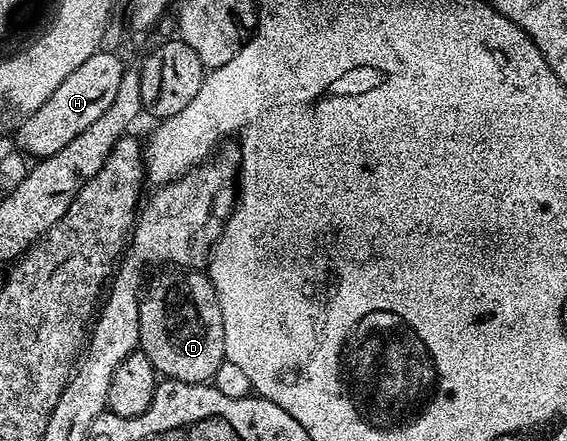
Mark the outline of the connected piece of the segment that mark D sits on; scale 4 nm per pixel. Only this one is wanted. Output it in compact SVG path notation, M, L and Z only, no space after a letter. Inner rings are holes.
M165 268L148 279L140 297L139 328L141 332L140 345L143 353L151 360L158 375L175 382L187 384L212 383L215 372L219 372L219 364L225 361L225 351L222 349L221 324L217 293L213 291L213 281L208 273L200 269Z

